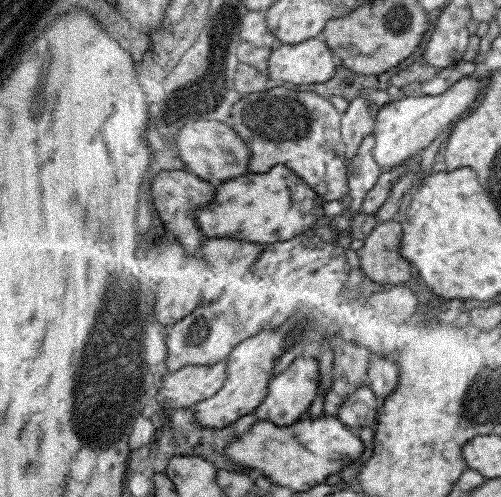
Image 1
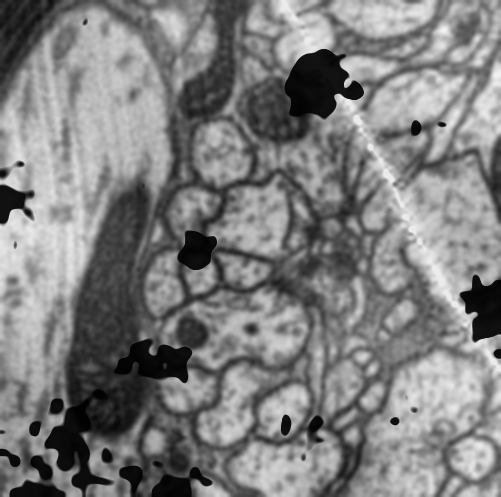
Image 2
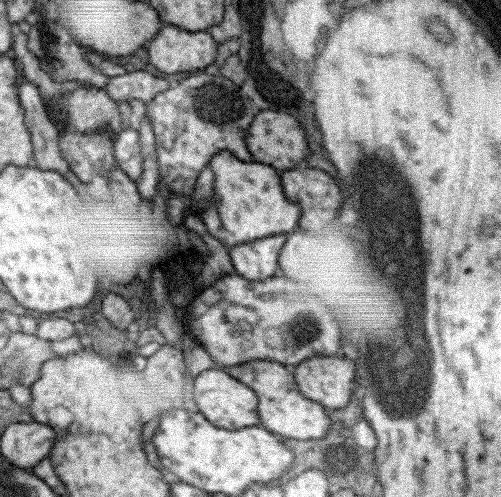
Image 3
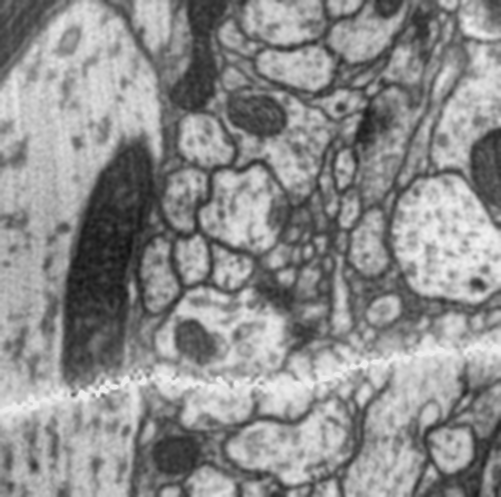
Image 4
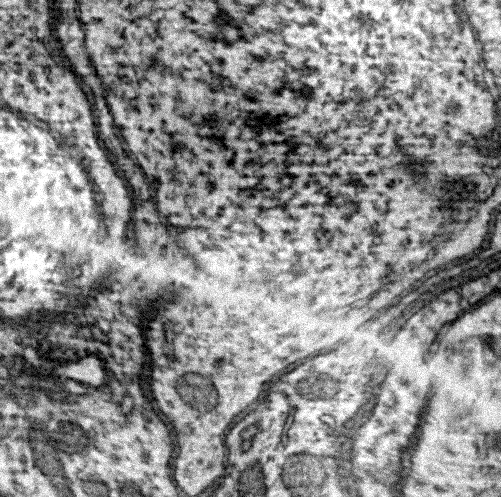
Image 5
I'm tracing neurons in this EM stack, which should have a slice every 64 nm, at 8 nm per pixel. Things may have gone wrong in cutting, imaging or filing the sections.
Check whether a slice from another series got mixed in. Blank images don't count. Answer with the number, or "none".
5

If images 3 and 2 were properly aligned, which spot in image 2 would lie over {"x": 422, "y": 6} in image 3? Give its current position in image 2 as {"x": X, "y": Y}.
{"x": 83, "y": 8}

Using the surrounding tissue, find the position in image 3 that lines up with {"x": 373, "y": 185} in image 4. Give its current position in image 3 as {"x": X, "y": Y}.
{"x": 98, "y": 176}

